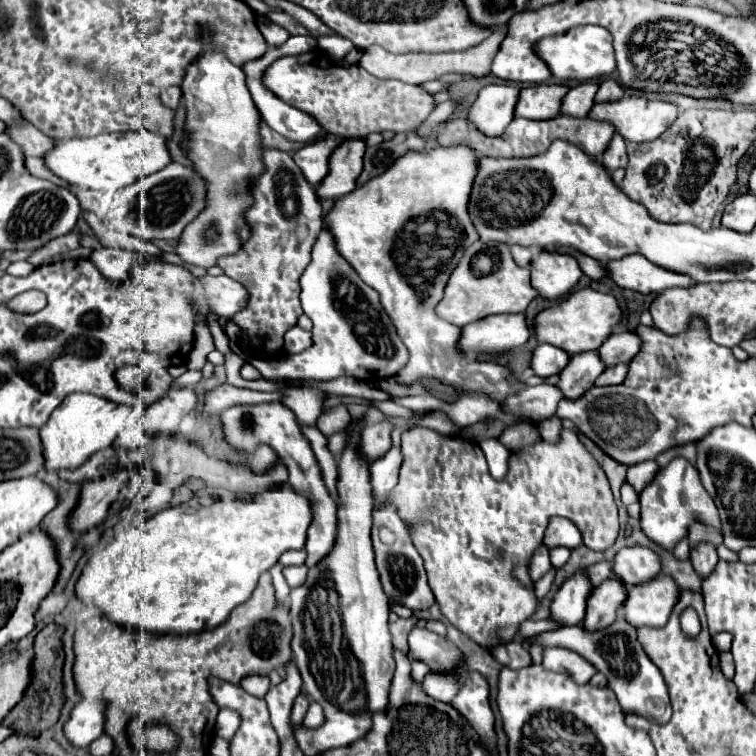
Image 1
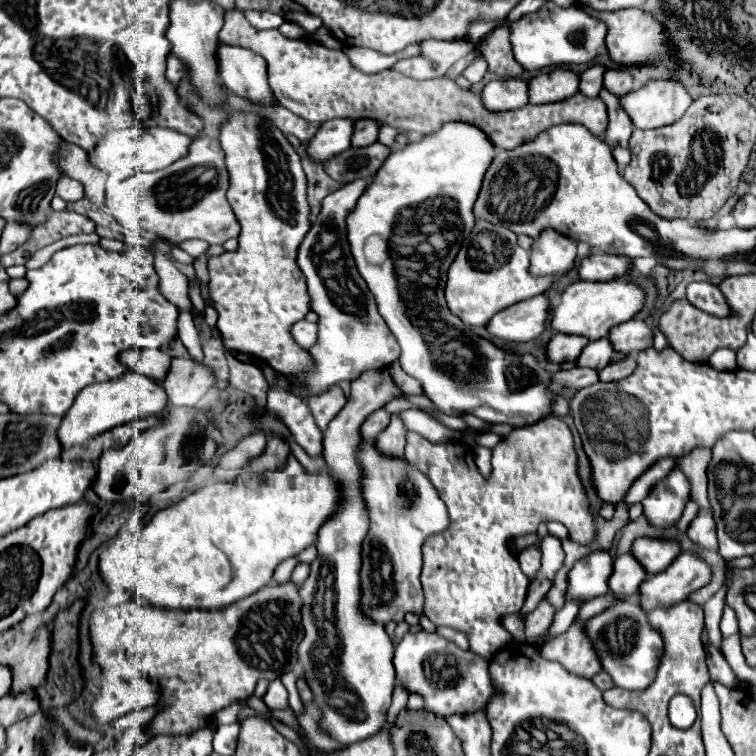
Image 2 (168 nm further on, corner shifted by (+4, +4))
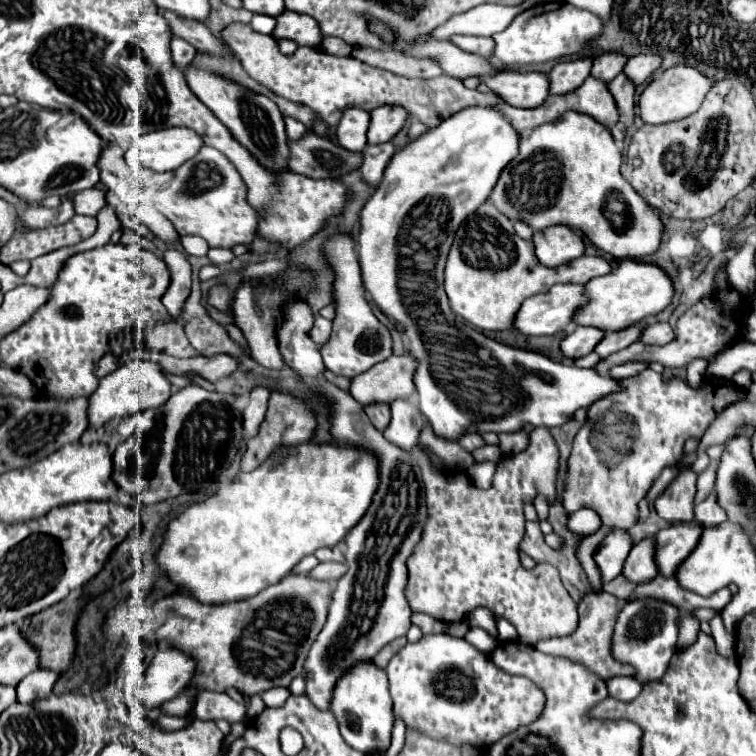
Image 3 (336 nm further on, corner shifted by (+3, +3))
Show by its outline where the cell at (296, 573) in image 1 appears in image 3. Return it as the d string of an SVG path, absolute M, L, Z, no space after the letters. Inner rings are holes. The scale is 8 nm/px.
M325 562L325 564L319 564L309 576L317 578L317 580L339 580L343 574L345 574L345 564Z

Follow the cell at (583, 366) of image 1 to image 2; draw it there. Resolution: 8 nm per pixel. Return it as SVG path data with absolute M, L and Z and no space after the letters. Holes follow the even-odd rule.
M604 337L600 341L588 343L582 349L580 357L576 359L576 367L590 367L590 369L600 371L600 369L604 369L610 363L612 355L614 355L614 349L612 349L610 341Z

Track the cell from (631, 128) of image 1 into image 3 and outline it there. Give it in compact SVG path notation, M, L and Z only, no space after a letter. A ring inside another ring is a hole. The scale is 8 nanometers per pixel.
M673 66L661 74L661 78L653 80L641 94L639 100L639 116L643 118L645 124L667 124L673 120L681 120L689 114L693 114L707 92L711 90L713 80L705 78L699 70L689 68L689 66Z

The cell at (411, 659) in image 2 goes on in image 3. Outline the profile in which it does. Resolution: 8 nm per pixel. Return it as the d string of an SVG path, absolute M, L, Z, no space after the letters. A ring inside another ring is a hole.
M429 634L415 644L405 644L391 658L385 672L389 678L393 712L405 722L407 730L417 730L431 738L445 740L457 748L471 744L479 750L487 750L517 728L533 724L545 708L545 694L537 684L525 676L513 676L499 670L487 654L475 650L463 638L453 638L449 634Z

